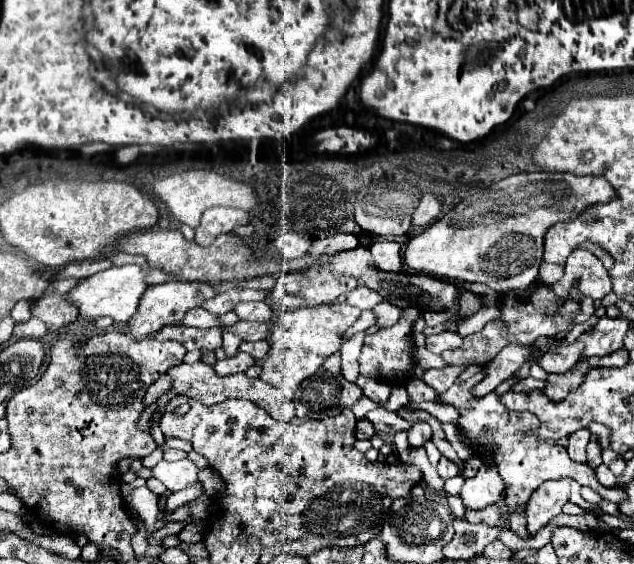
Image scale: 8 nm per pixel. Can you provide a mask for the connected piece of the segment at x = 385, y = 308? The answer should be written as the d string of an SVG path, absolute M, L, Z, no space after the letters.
M387 300L377 304L377 308L373 308L373 314L377 318L377 326L383 328L383 326L393 326L399 316L401 316L401 308L397 308L395 304L389 304Z

